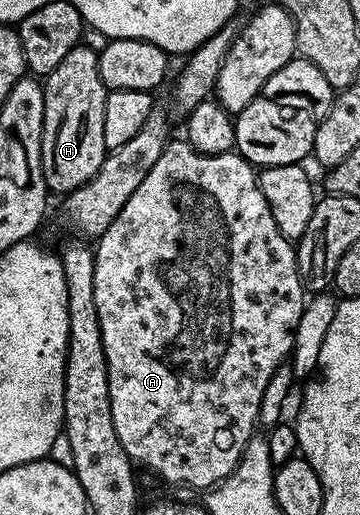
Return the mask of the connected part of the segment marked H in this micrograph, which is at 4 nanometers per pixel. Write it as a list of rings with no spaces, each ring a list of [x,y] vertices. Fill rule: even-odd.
[[[84,45],[73,48],[42,80],[45,121],[41,133],[41,161],[48,192],[66,197],[101,169],[108,155],[105,145],[105,101],[108,89],[101,81],[99,53]]]

